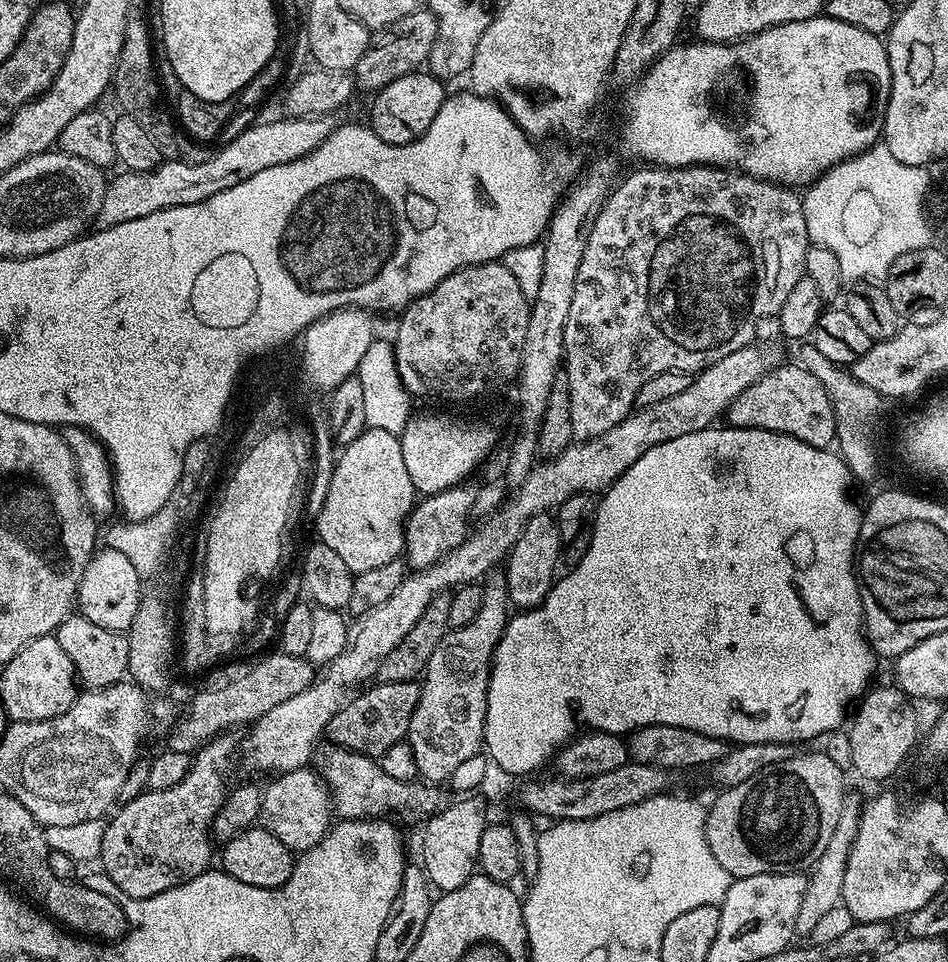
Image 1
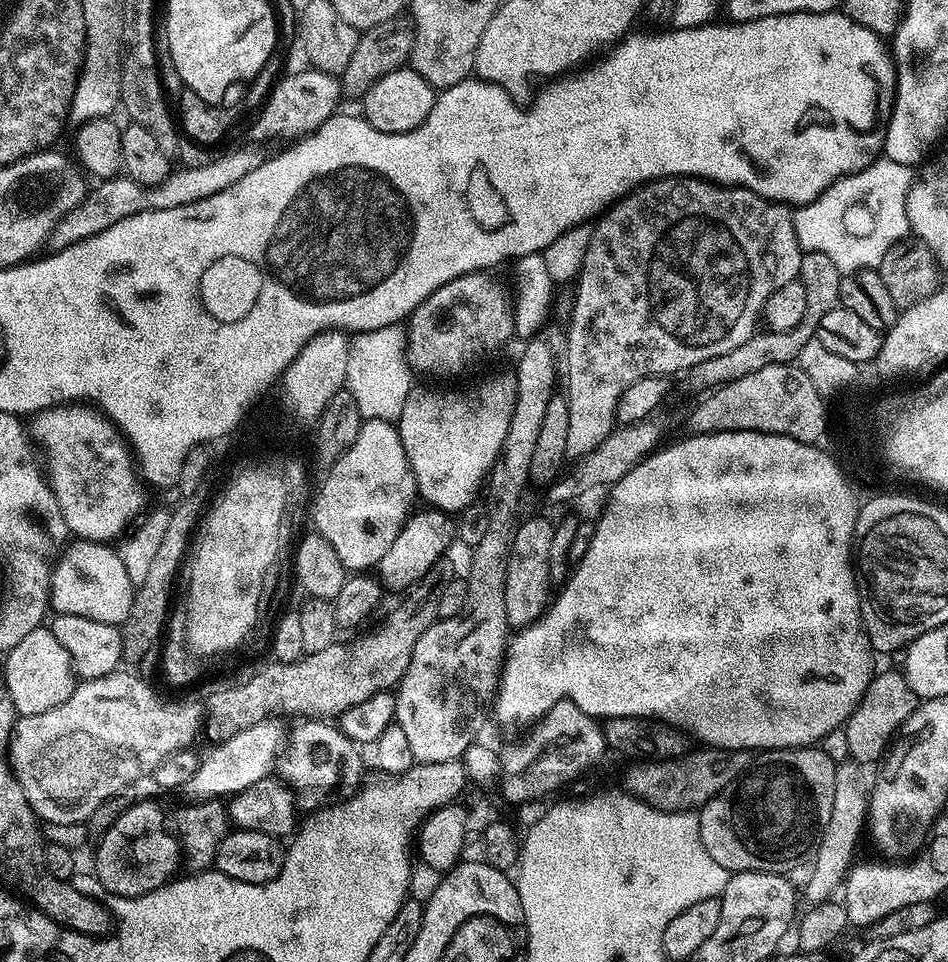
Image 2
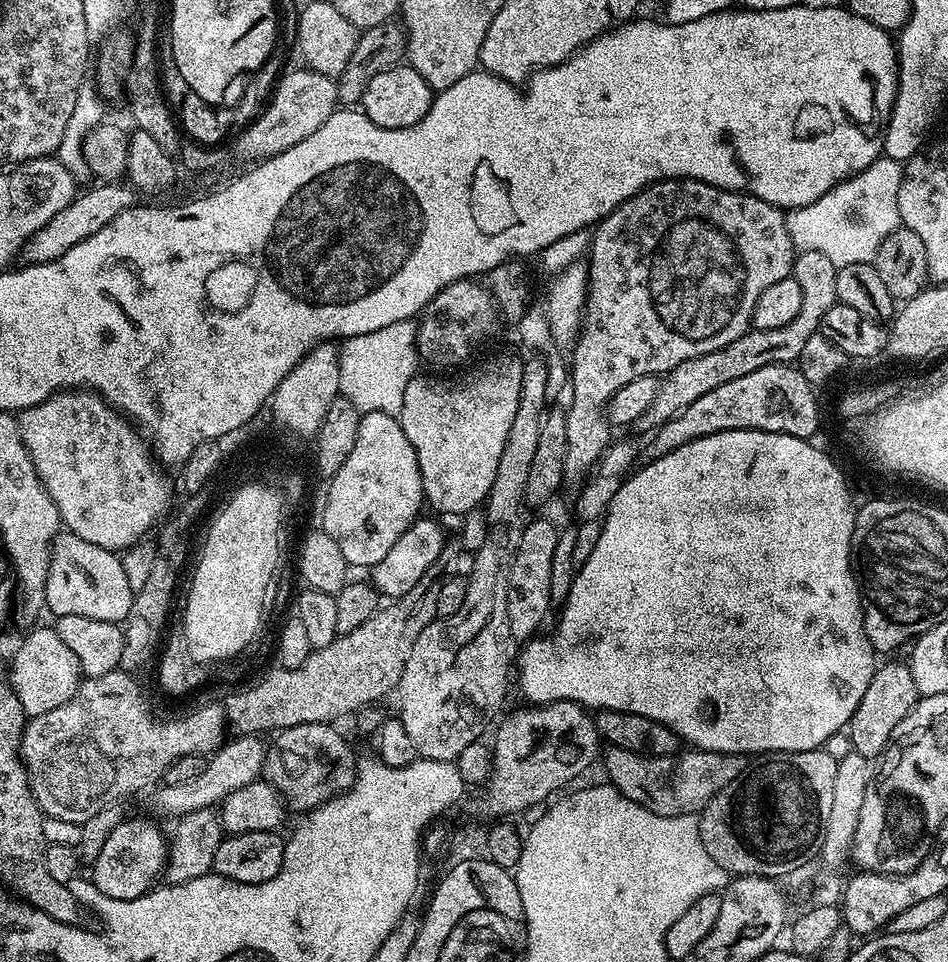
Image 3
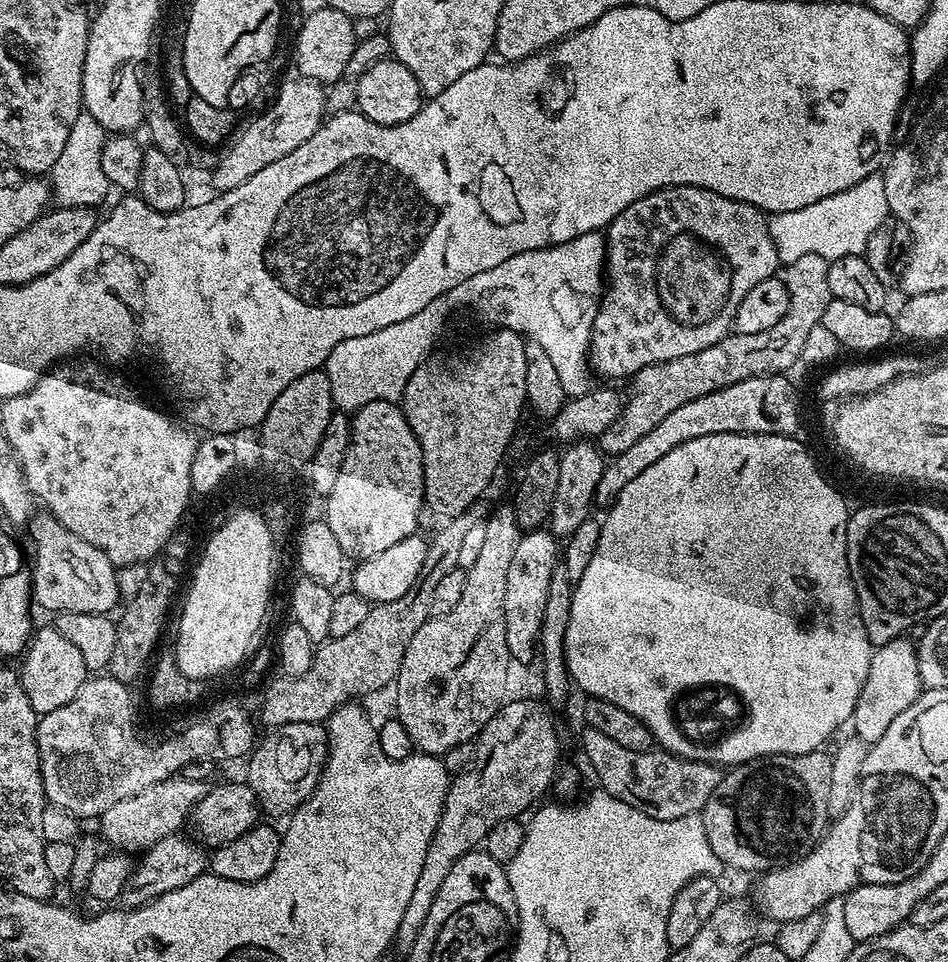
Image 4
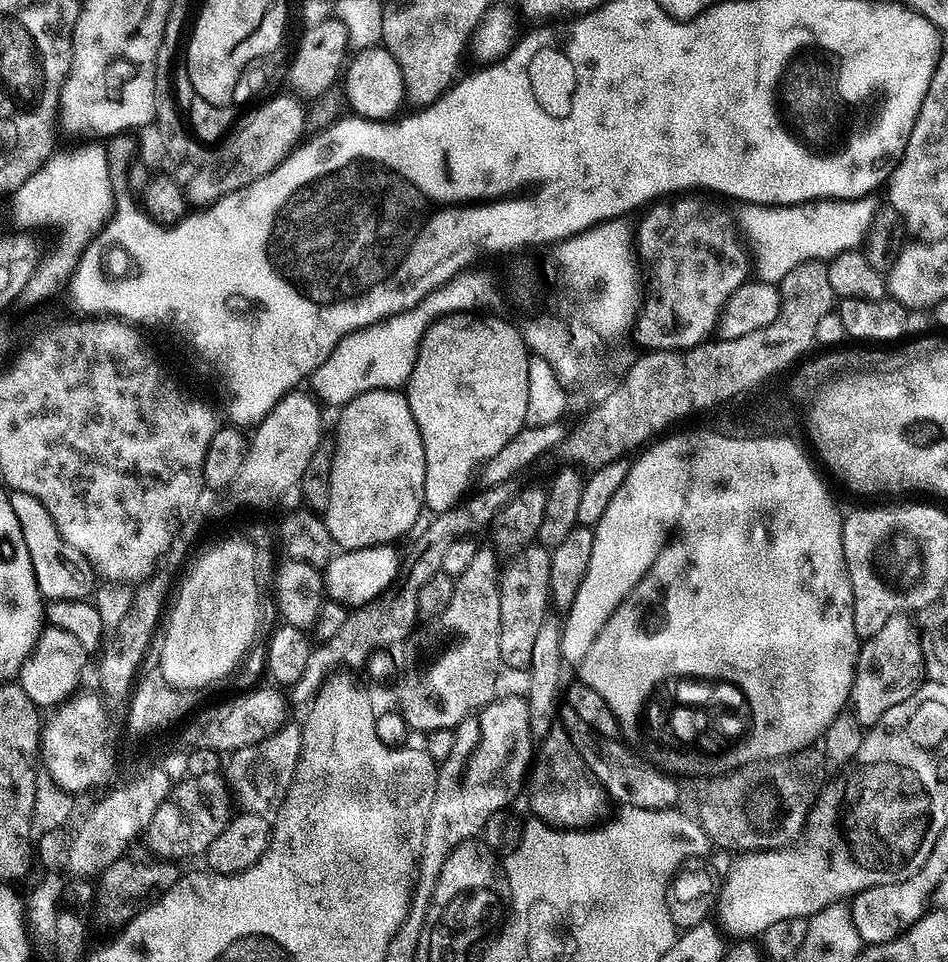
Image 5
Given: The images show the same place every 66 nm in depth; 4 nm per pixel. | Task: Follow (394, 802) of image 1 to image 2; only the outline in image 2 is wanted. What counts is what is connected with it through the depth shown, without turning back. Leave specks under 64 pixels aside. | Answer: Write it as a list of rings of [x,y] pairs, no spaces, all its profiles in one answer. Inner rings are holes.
[[[310,718],[302,723],[306,724],[298,725],[293,736],[291,733],[286,753],[278,768],[279,775],[298,793],[299,807],[316,810],[321,806],[331,805],[341,798],[356,796],[364,784],[362,783],[364,780],[364,760],[360,757],[361,749],[353,740],[346,738],[335,723],[329,722],[327,719]]]

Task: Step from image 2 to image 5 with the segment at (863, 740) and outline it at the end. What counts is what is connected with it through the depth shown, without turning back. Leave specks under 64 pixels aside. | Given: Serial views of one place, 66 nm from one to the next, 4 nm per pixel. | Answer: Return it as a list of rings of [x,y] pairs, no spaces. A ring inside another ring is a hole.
[[[908,614],[892,616],[890,622],[878,630],[878,634],[867,637],[860,645],[860,653],[856,659],[856,683],[852,685],[852,699],[850,701],[850,712],[853,712],[855,723],[861,729],[867,730],[880,721],[888,710],[898,706],[898,702],[906,702],[920,689],[924,675],[924,644],[922,636],[916,633],[916,628],[912,625],[913,617]]]

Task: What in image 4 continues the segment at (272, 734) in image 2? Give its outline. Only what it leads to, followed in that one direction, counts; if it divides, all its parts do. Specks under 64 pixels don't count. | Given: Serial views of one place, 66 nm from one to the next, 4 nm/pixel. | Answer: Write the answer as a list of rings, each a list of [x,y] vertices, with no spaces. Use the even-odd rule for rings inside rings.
[[[177,774],[170,779],[164,779],[162,782],[155,783],[154,786],[147,787],[146,790],[139,791],[138,794],[132,795],[130,798],[124,798],[121,802],[116,802],[114,806],[110,806],[109,810],[103,812],[102,816],[99,817],[98,824],[100,824],[100,831],[101,837],[107,842],[107,840],[112,844],[110,845],[113,849],[125,851],[129,854],[138,854],[143,852],[145,849],[149,848],[154,844],[154,842],[161,841],[162,838],[168,837],[170,835],[175,835],[181,831],[180,828],[186,821],[191,817],[193,808],[199,804],[201,798],[204,796],[206,791],[206,784],[202,781],[190,781],[185,778],[182,774]]]

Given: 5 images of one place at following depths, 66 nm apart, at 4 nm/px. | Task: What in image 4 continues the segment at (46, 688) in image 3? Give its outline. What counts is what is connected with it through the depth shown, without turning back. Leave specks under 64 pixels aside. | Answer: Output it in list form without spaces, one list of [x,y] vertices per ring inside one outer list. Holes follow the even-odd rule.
[[[54,626],[48,628],[37,627],[33,631],[23,653],[22,661],[24,665],[19,665],[20,681],[22,690],[26,690],[26,698],[30,698],[30,706],[38,714],[58,710],[58,706],[66,706],[82,690],[85,680],[89,679],[90,673],[86,662],[80,653],[69,640]]]

